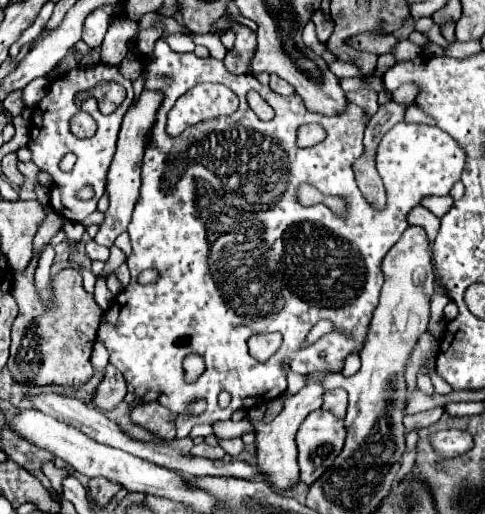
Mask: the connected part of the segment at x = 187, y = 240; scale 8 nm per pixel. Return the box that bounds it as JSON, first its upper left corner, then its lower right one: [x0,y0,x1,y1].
[99,38,467,438]

